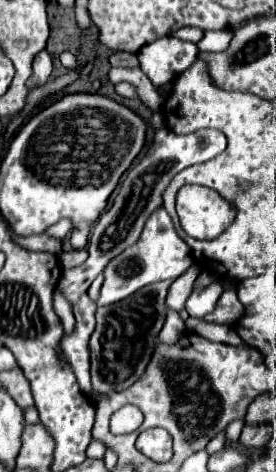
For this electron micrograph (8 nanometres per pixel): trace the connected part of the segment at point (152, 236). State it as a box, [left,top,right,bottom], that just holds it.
[96,208,192,306]

